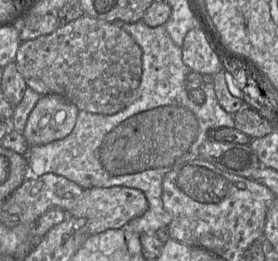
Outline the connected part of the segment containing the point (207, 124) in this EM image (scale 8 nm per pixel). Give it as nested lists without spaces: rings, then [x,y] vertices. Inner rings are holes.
[[[142,20],[136,23],[114,24],[126,31],[142,50],[142,76],[136,99],[113,115],[79,111],[75,127],[67,137],[45,145],[28,147],[23,156],[27,162],[28,178],[53,173],[76,183],[84,190],[123,186],[142,191],[147,198],[148,209],[142,216],[129,221],[124,229],[138,234],[154,234],[158,229],[168,227],[171,222],[171,215],[162,201],[164,176],[184,163],[199,159],[199,149],[211,132],[223,127],[234,128],[234,117],[219,104],[213,83],[203,84],[200,88],[205,95],[202,105],[189,99],[185,83],[191,70],[184,64],[182,49],[173,42],[165,26],[151,28]]]

